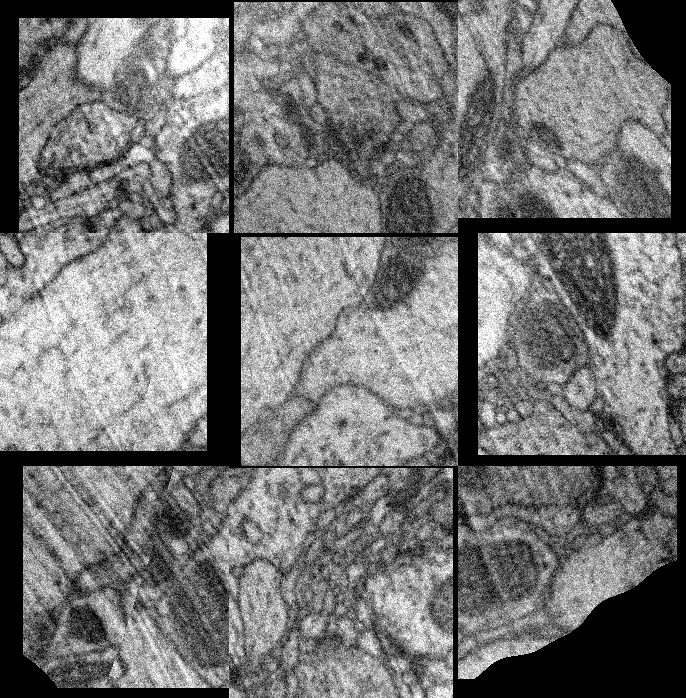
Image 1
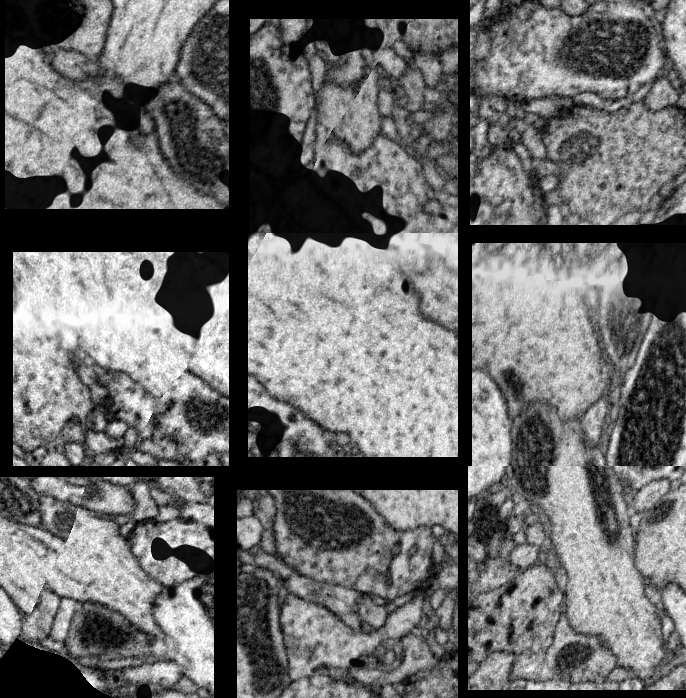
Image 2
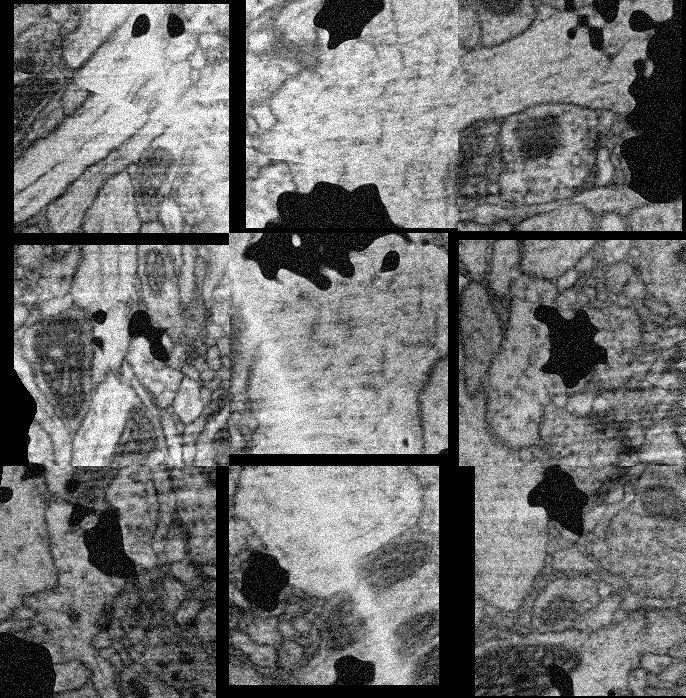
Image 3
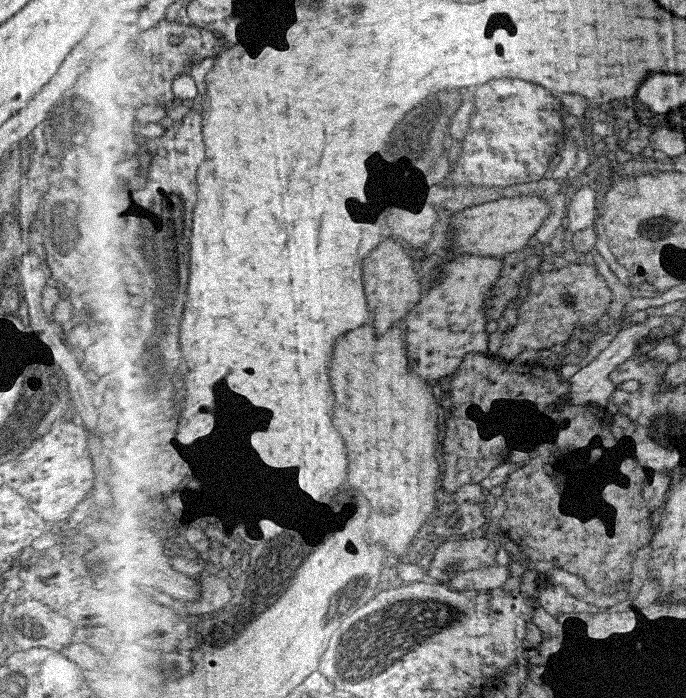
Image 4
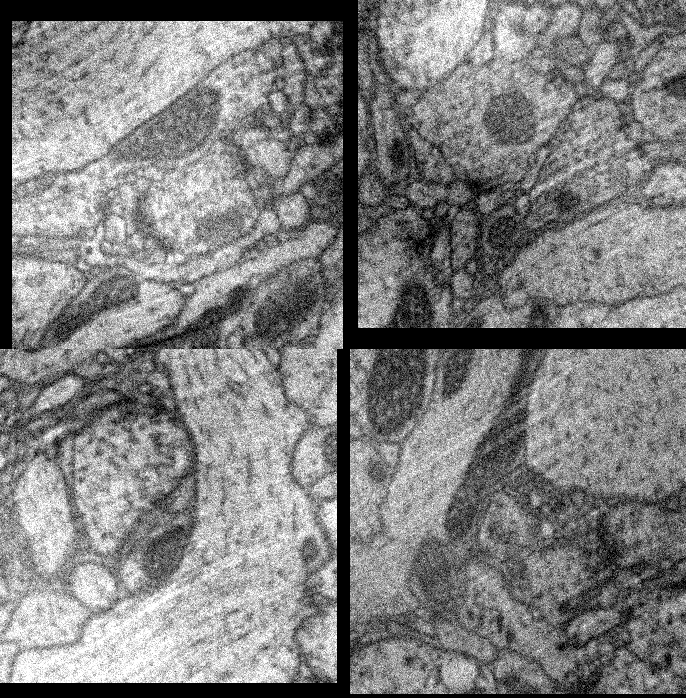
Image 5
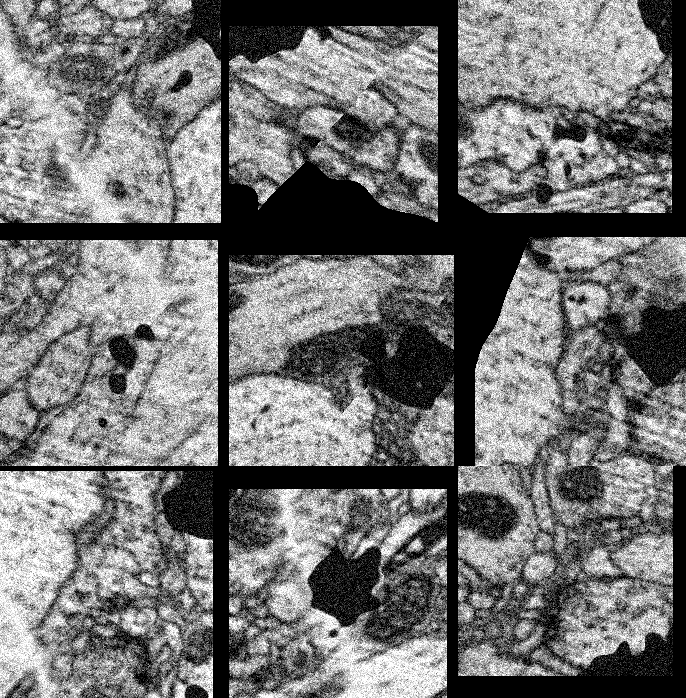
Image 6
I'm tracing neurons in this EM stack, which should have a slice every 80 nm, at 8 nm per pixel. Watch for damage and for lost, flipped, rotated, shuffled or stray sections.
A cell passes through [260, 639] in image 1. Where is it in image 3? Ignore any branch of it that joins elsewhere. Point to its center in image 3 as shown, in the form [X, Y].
[547, 252]

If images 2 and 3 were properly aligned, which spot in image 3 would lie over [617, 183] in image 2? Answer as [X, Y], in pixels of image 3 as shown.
[651, 551]

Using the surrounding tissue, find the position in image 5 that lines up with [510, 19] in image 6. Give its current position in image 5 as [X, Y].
[211, 576]

